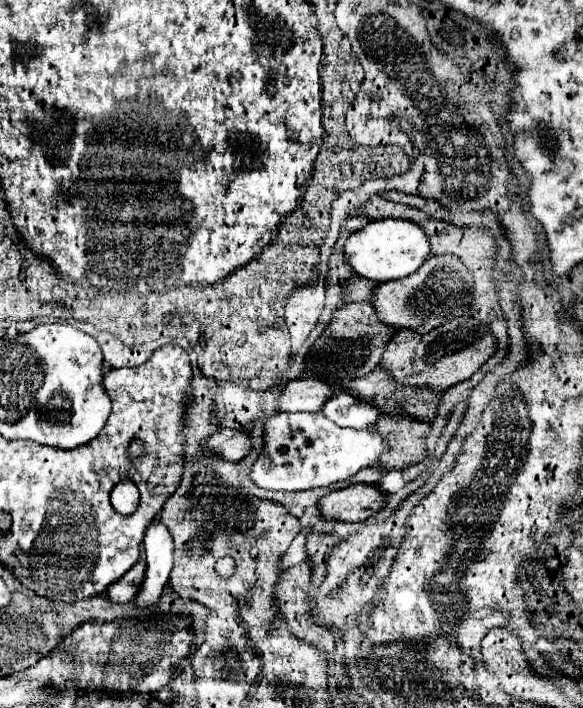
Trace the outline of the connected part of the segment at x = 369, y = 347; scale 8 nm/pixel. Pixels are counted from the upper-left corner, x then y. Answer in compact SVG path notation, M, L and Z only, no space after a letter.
M365 301L341 305L333 313L323 335L309 349L309 355L305 359L305 375L327 385L345 385L351 379L365 377L379 365L383 345L387 345L391 335L393 333L389 329L383 329L383 325L375 321L375 313L371 313L371 305L367 305Z

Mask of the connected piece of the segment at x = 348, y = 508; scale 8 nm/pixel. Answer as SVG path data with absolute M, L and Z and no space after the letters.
M353 483L345 489L337 489L317 501L317 507L325 521L359 523L375 515L385 505L385 493L373 485Z

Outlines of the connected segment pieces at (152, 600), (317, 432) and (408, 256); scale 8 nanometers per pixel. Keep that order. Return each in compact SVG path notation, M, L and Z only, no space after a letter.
M157 519L147 527L143 545L147 553L147 569L135 595L137 609L147 609L159 601L173 567L171 535L167 533L167 529L163 529L163 525L159 525Z
M277 413L263 423L263 449L249 473L251 481L261 489L273 491L305 491L329 487L345 481L357 471L375 465L387 451L387 441L379 433L363 429L343 429L321 413Z
M379 219L351 233L351 237L345 241L343 255L357 277L373 283L385 283L411 275L429 257L429 241L427 233L423 233L419 225L411 221Z

